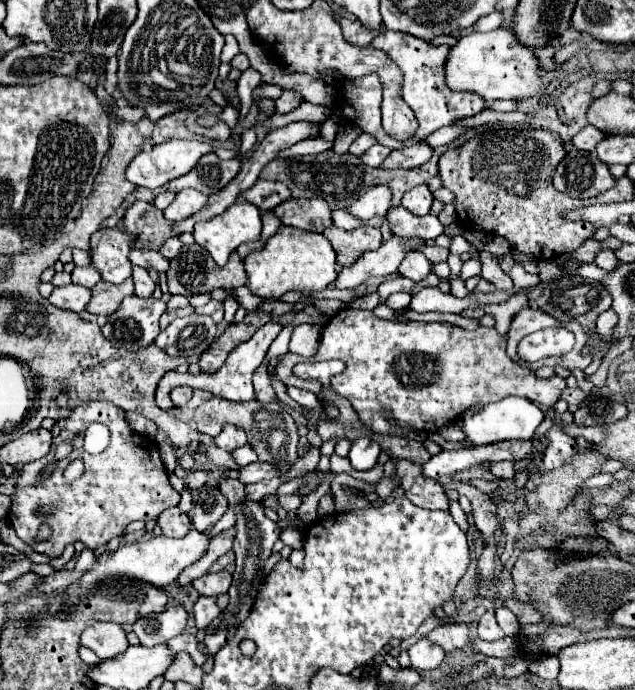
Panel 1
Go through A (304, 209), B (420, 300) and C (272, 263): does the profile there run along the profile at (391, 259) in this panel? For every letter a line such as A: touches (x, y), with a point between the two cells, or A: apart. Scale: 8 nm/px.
A: apart
B: apart
C: touches (336, 277)

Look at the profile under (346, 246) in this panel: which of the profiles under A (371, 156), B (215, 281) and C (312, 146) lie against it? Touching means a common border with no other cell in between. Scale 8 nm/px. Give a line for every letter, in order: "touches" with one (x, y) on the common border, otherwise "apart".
A: apart
B: apart
C: apart

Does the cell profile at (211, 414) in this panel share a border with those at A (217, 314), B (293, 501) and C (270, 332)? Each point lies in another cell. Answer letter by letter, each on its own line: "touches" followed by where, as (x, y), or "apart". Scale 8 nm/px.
A: apart
B: apart
C: touches (231, 400)

